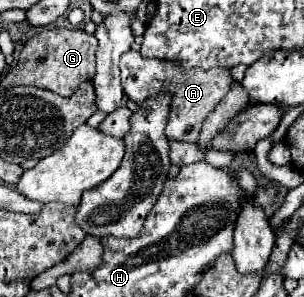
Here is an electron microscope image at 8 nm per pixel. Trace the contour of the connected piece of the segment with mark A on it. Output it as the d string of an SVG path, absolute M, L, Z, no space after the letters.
M127 51L121 57L121 83L129 99L135 101L137 105L146 106L144 102L148 98L160 91L169 91L173 97L171 97L171 111L165 127L167 139L197 143L203 121L215 109L215 105L229 93L235 79L231 77L231 71L227 67L215 67L207 71L201 67L185 69L179 65L179 61L147 59L147 57L141 57L139 51Z

